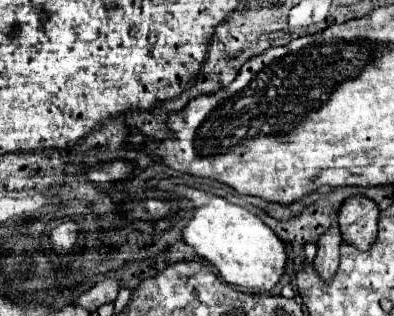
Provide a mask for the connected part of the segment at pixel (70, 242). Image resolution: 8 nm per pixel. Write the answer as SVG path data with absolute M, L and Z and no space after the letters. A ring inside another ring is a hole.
M70 220L58 224L50 234L56 252L60 252L60 254L66 254L72 250L76 236L78 236L78 226L76 226L76 222L70 222Z

